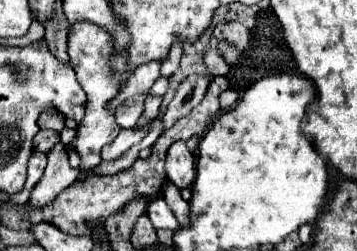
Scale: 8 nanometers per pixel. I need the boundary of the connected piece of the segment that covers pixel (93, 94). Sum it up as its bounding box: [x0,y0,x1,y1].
[67,24,119,176]

